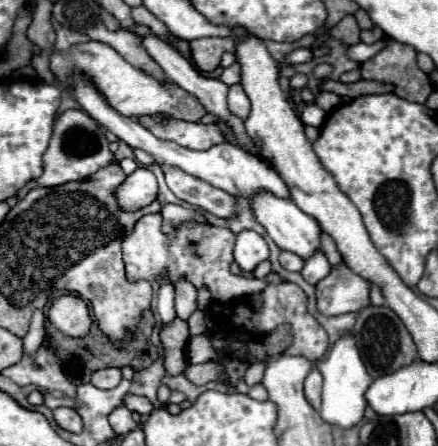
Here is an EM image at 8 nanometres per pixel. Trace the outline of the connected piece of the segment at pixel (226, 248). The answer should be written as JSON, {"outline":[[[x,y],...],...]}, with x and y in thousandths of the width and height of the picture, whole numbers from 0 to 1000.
{"outline":[[[331,482],[317,491],[308,518],[281,540],[281,585],[295,630],[317,626],[363,626],[372,608],[386,612],[386,626],[400,635],[409,621],[427,621],[450,648],[473,639],[486,670],[505,679],[550,675],[564,661],[600,652],[614,635],[646,635],[651,626],[637,612],[614,612],[600,626],[587,621],[546,621],[523,608],[532,572],[537,527],[523,513],[486,509],[473,500],[427,500],[413,504],[400,531],[386,531],[368,518],[368,482]]]}

